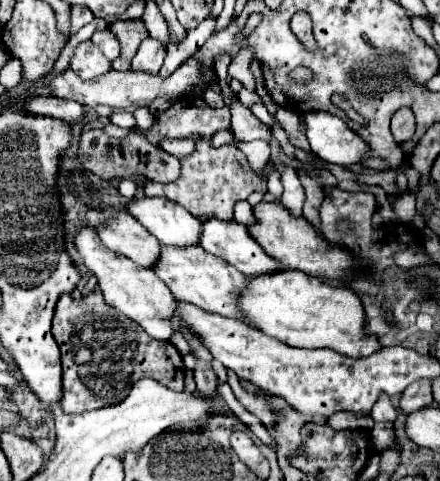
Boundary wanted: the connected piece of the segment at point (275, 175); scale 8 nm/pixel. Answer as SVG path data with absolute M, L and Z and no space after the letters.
M269 172L267 175L268 192L274 196L274 202L280 202L282 196L282 182L280 182L280 172Z

